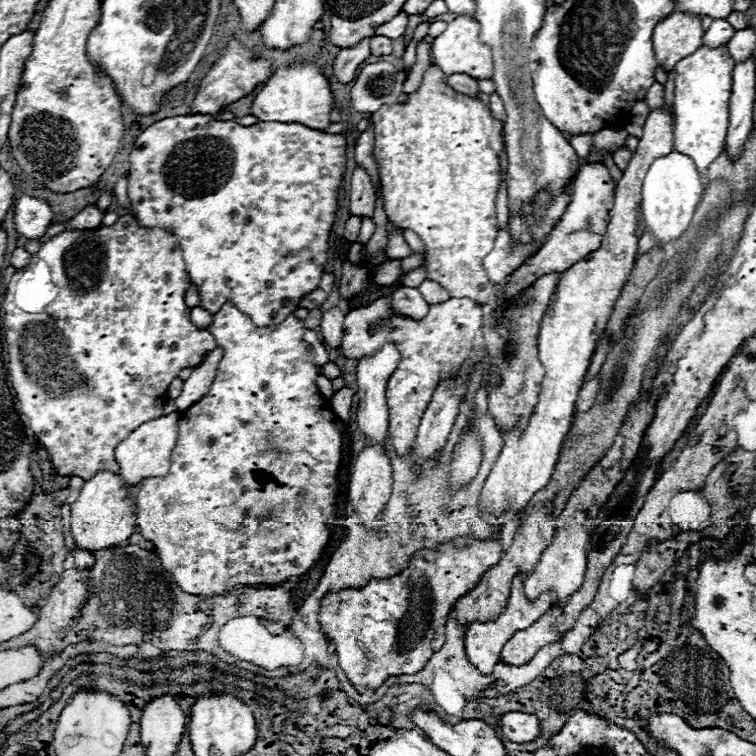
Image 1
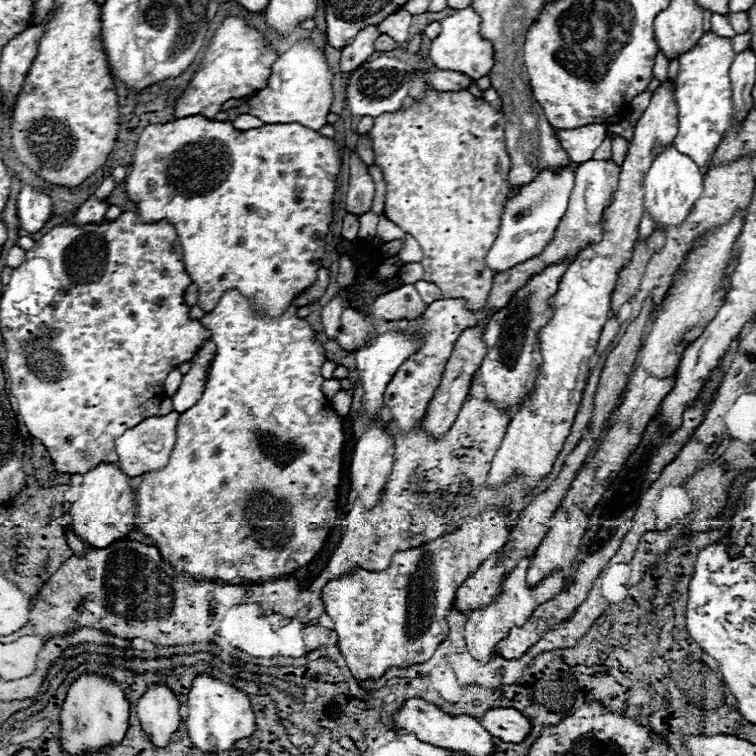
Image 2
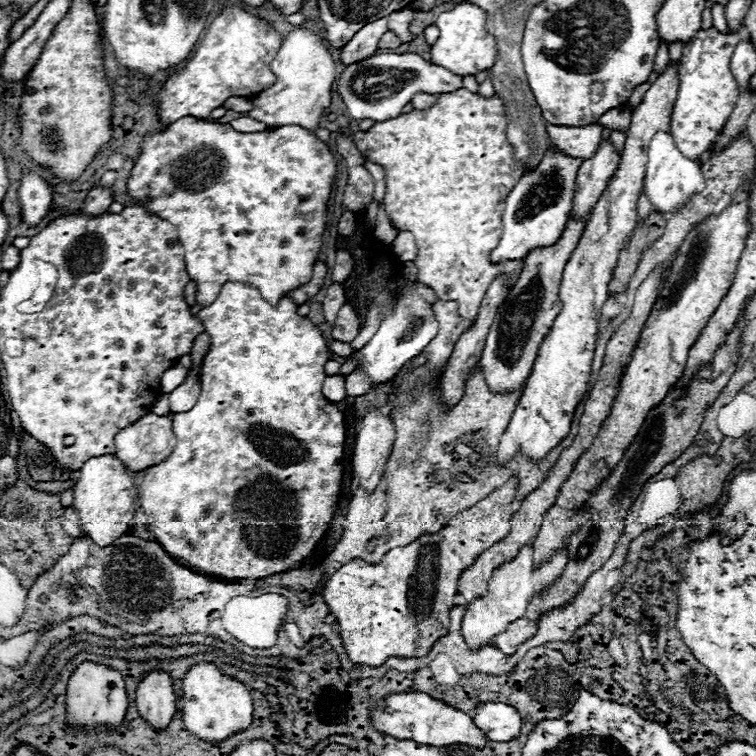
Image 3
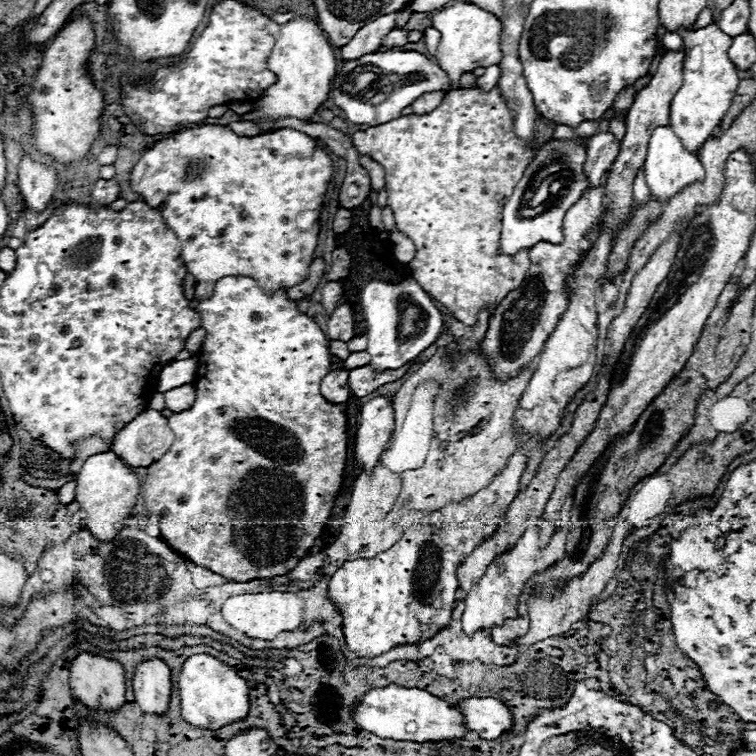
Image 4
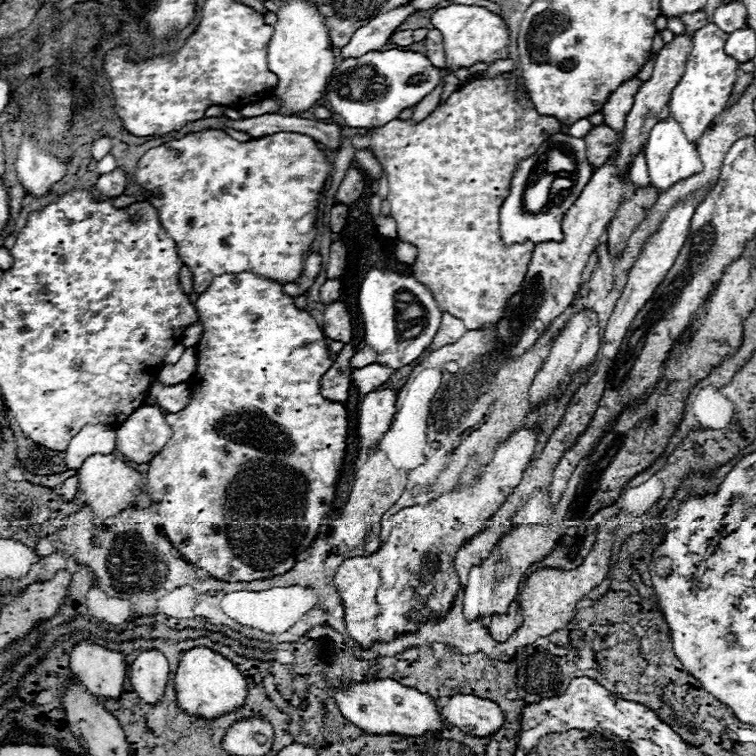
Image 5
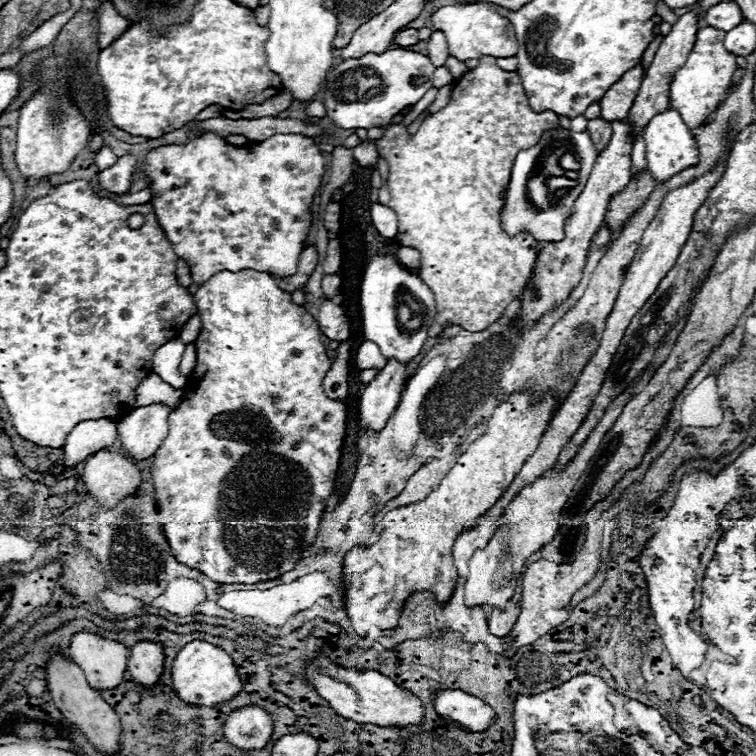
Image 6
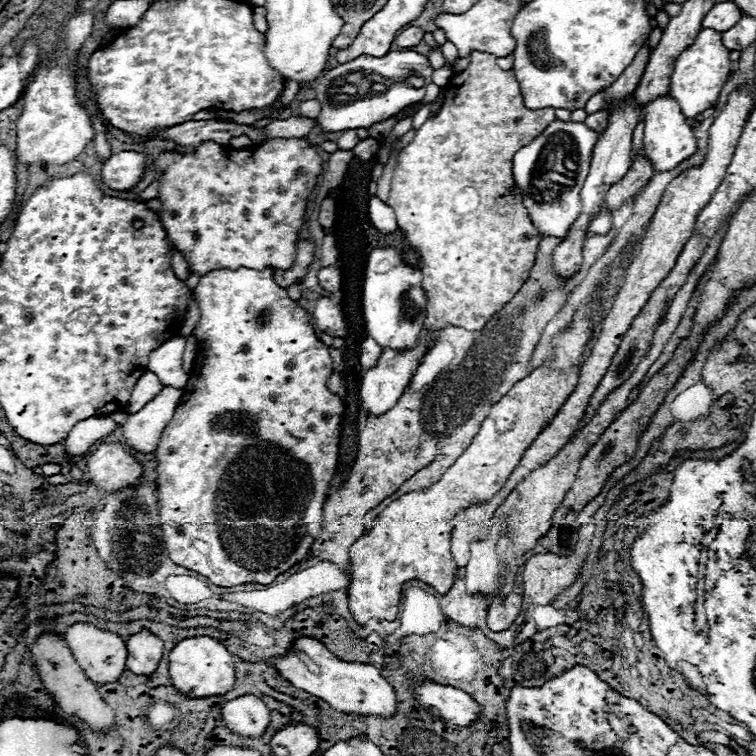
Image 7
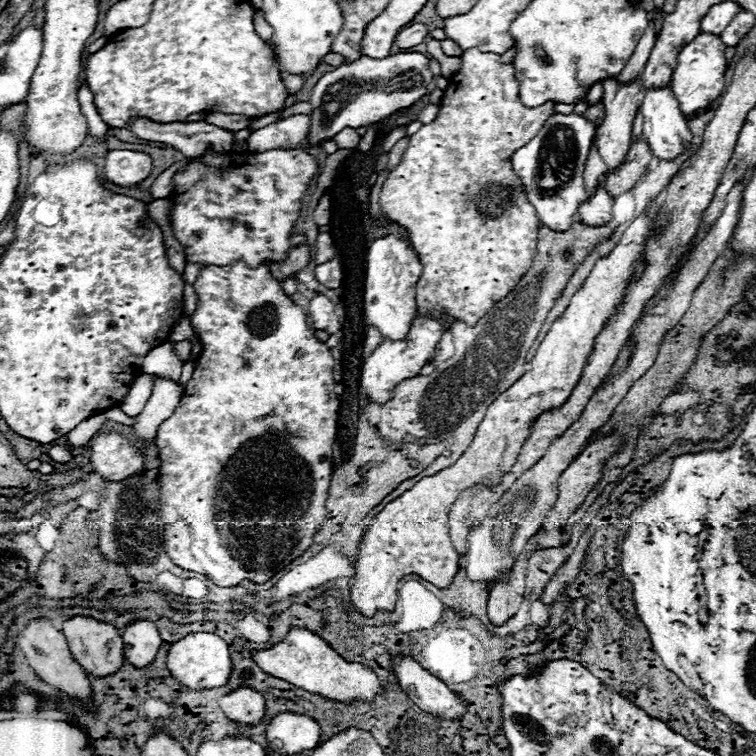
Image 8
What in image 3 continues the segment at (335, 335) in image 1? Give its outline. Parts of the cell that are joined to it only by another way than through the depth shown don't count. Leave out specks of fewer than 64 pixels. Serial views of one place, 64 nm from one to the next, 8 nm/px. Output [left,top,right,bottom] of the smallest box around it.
[322,284,344,328]

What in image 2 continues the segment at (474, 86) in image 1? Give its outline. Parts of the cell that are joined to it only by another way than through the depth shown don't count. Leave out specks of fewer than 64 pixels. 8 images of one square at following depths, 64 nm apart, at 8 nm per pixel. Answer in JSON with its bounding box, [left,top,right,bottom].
[424,70,472,92]

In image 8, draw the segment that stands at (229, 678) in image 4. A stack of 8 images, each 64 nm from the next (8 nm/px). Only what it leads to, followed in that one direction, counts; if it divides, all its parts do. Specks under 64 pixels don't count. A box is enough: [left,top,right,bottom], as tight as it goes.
[168,632,232,690]

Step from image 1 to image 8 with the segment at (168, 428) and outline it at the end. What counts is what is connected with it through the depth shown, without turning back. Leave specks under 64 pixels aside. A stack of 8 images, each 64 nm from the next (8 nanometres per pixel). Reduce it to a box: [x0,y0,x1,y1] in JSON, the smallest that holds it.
[132,378,184,442]

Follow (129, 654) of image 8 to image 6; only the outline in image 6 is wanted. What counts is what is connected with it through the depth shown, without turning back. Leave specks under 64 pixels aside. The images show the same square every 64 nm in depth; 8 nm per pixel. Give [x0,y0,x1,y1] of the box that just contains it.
[128,642,164,688]

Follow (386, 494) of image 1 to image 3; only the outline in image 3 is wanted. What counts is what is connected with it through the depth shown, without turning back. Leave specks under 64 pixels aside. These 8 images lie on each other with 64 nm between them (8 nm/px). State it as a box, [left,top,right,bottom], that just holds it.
[352,410,394,494]

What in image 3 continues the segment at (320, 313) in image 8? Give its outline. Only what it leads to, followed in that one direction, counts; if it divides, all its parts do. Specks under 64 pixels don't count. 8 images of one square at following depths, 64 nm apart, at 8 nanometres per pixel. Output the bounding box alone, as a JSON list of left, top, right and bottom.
[330,304,360,344]

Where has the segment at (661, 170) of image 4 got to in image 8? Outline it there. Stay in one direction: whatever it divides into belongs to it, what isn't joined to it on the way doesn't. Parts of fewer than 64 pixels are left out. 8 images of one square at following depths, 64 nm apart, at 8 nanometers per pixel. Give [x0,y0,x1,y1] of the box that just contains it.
[640,86,692,160]

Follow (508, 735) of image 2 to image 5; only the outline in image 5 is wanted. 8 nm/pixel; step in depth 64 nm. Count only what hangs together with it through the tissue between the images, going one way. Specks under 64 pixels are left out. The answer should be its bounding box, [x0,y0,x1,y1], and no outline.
[442,694,504,738]

